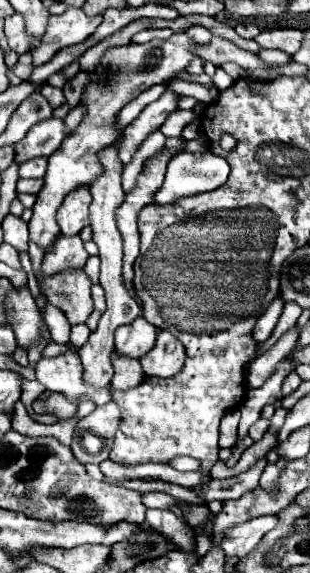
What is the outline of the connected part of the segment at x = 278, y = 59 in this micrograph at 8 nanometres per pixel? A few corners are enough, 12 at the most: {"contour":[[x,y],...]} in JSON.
{"contour":[[260,49],[258,53],[270,65],[292,61],[288,53]]}

